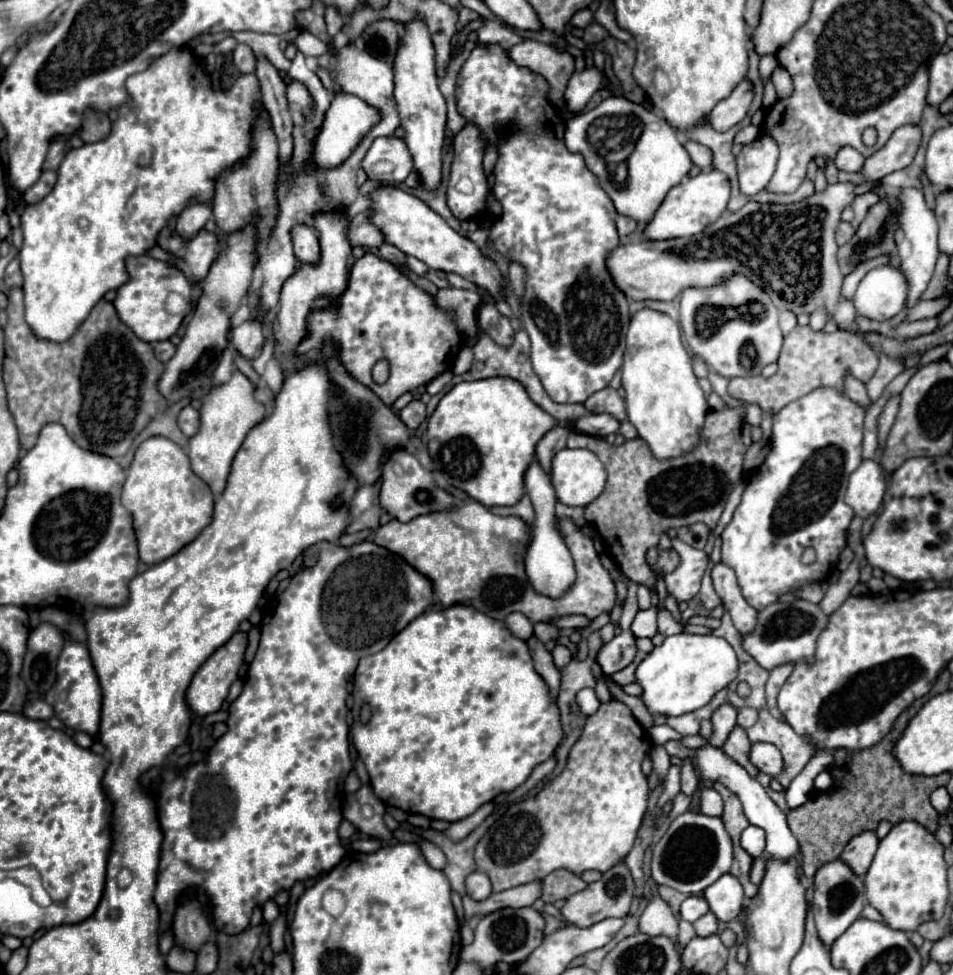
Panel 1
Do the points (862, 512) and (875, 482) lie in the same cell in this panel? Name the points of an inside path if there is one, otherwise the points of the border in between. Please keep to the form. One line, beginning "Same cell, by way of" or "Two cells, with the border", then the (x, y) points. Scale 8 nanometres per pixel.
Same cell, by way of (858, 509)

